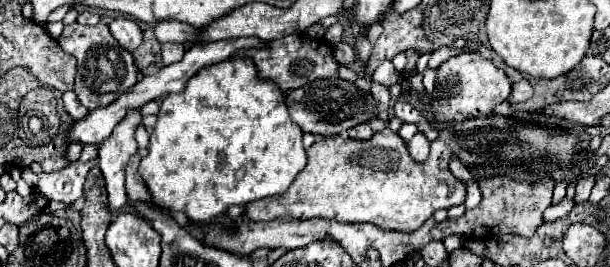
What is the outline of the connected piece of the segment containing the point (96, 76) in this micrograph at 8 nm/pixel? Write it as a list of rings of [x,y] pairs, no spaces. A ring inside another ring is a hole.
[[[80,23],[66,25],[62,35],[58,37],[58,43],[68,55],[74,55],[78,59],[74,91],[80,103],[88,109],[110,105],[122,93],[130,91],[130,87],[134,87],[134,83],[138,81],[138,69],[134,65],[132,55],[118,45],[118,41],[110,35],[106,23],[98,23],[94,27],[84,27]]]

